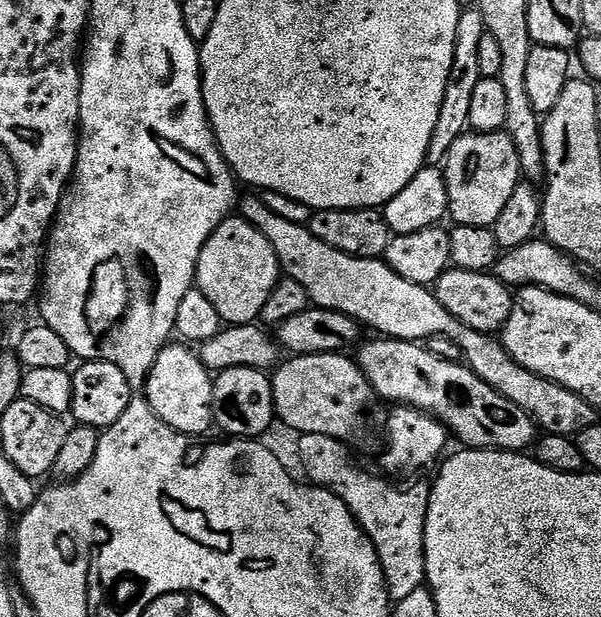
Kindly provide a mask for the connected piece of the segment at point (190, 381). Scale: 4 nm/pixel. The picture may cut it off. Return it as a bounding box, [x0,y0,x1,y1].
[143,345,213,437]

